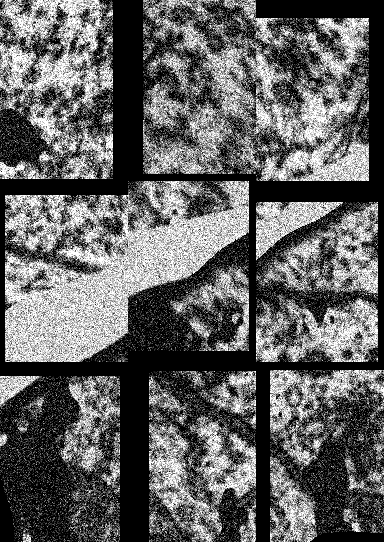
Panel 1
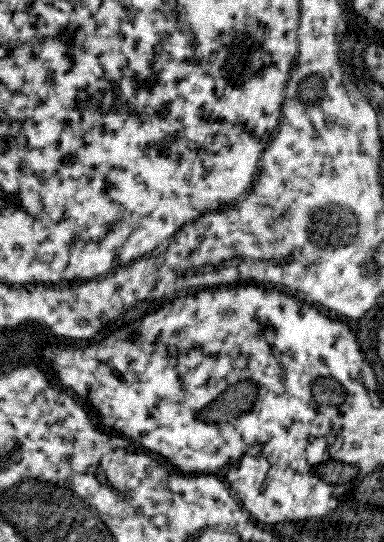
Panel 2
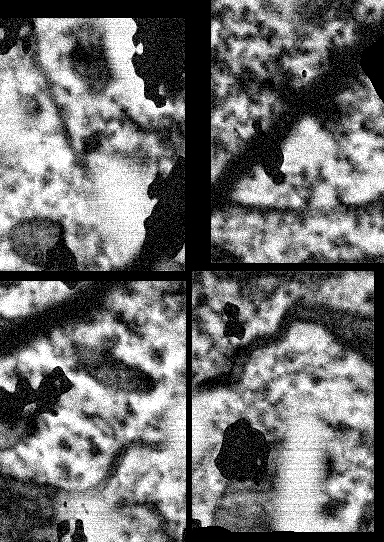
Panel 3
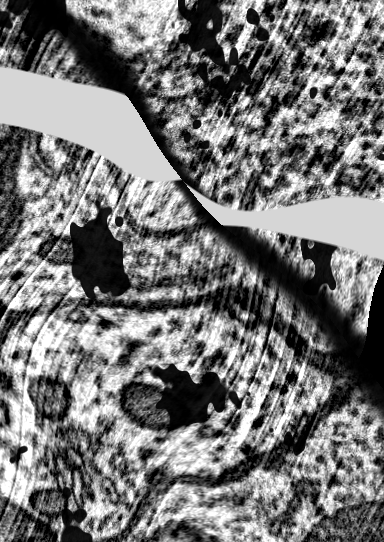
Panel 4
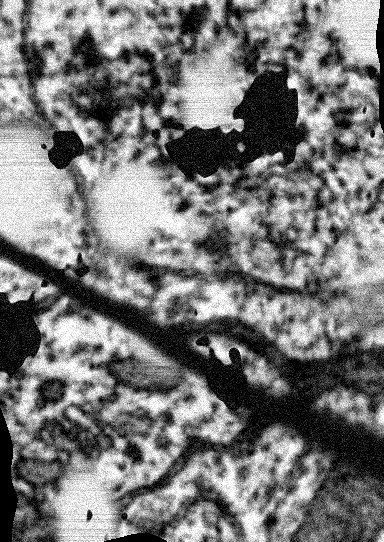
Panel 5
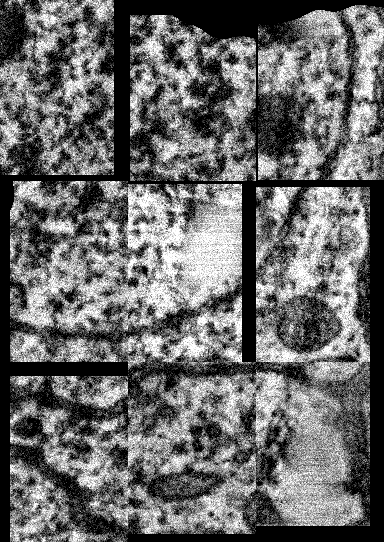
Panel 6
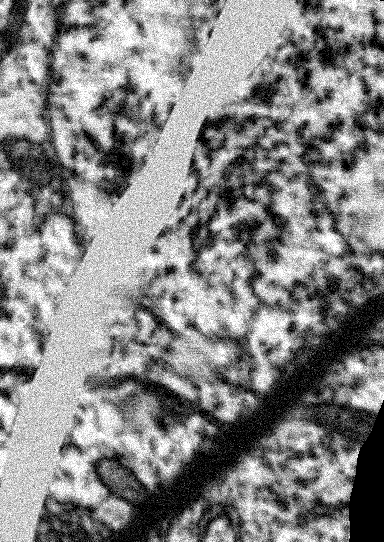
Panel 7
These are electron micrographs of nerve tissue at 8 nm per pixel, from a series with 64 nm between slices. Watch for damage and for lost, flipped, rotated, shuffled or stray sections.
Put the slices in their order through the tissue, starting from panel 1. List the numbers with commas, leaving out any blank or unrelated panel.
1, 7, 5, 4, 2, 3, 6

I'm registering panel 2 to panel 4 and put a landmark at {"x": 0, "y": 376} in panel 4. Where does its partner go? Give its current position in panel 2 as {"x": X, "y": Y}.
{"x": 372, "y": 379}

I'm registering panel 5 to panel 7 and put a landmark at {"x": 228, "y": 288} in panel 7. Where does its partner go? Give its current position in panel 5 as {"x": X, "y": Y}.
{"x": 203, "y": 200}

